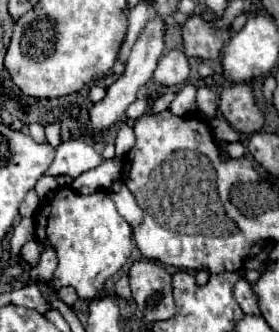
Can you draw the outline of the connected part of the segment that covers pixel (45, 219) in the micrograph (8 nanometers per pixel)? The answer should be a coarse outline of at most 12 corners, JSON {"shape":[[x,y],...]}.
{"shape":[[107,192],[41,204],[55,290],[95,298],[129,260],[131,226]]}

